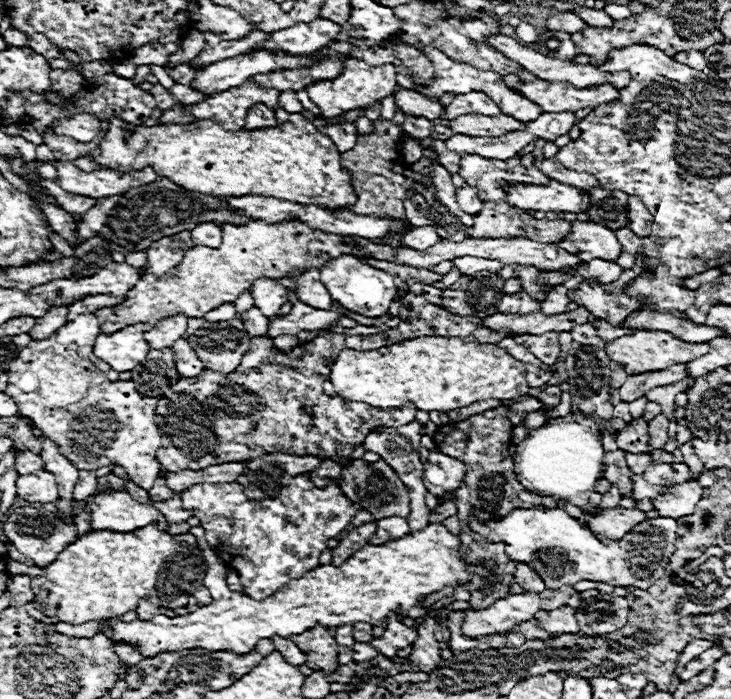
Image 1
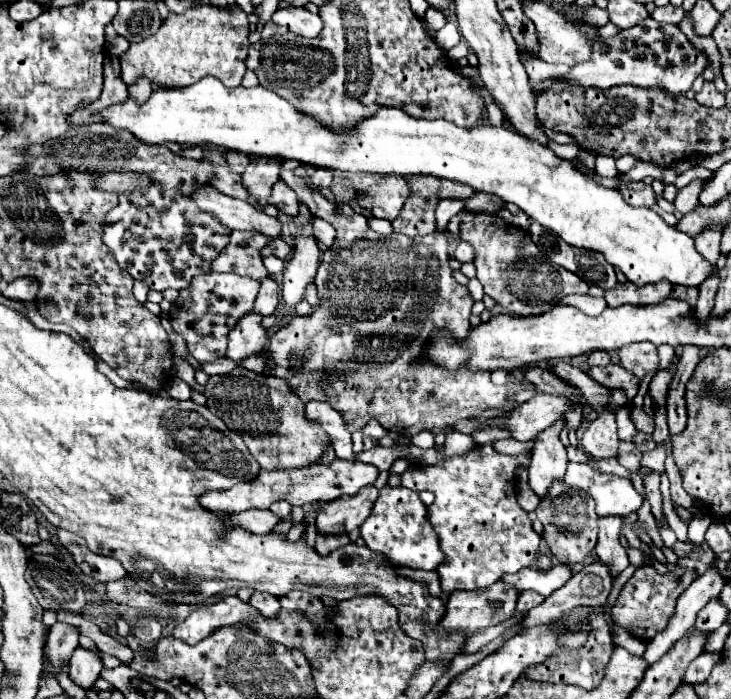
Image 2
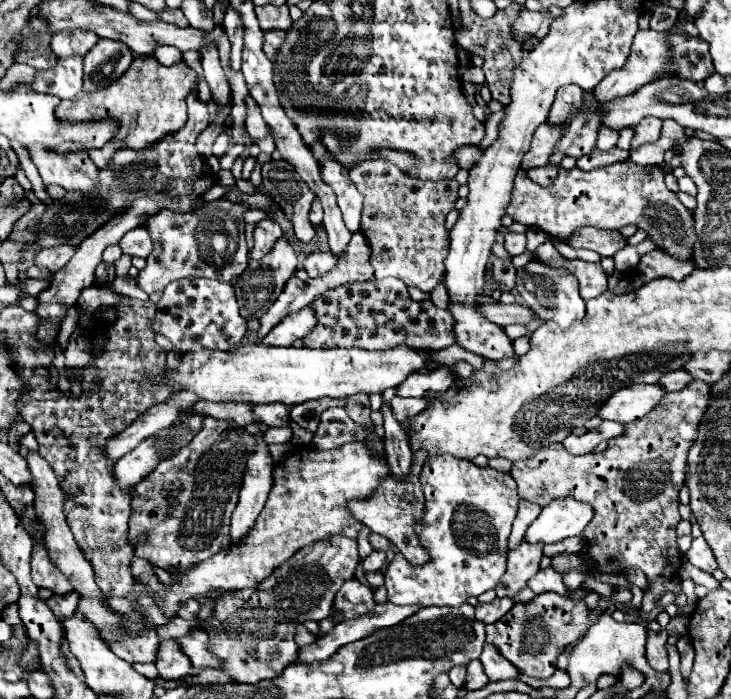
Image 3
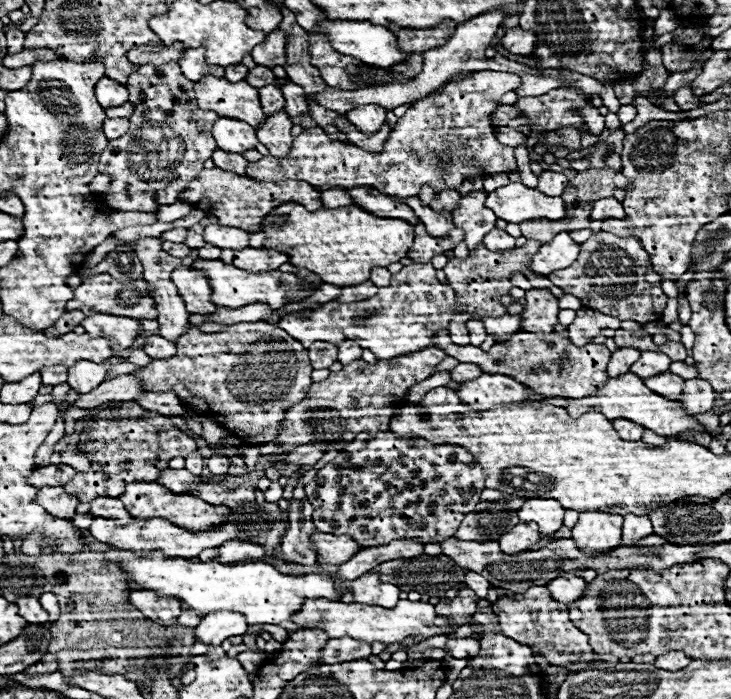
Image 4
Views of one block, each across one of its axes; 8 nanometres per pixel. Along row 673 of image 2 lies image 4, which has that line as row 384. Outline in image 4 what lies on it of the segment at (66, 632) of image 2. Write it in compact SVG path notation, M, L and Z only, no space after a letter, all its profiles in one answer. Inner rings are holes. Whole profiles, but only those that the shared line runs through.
M52 366L48 370L40 370L40 374L42 374L42 384L56 386L56 384L64 384L68 380L68 370L64 370L64 366L56 366L56 368Z

